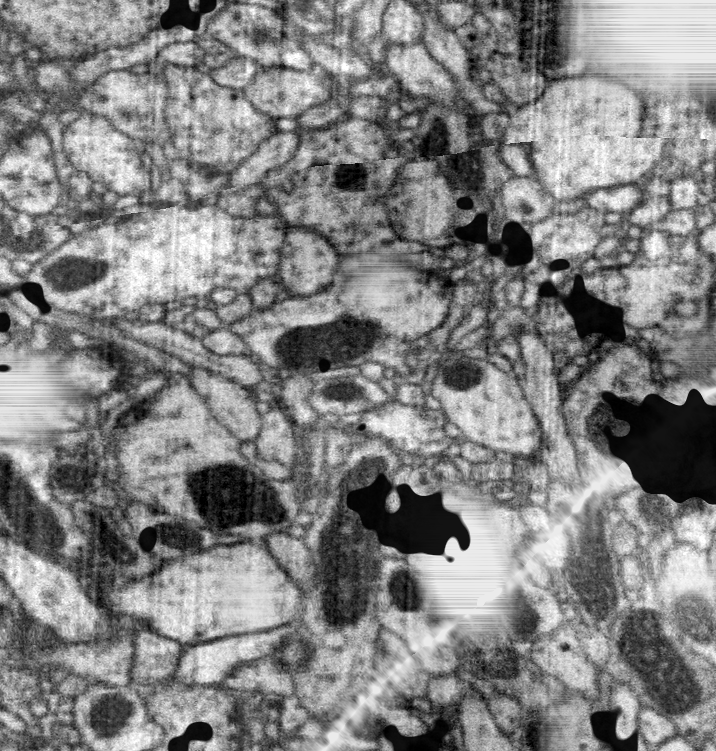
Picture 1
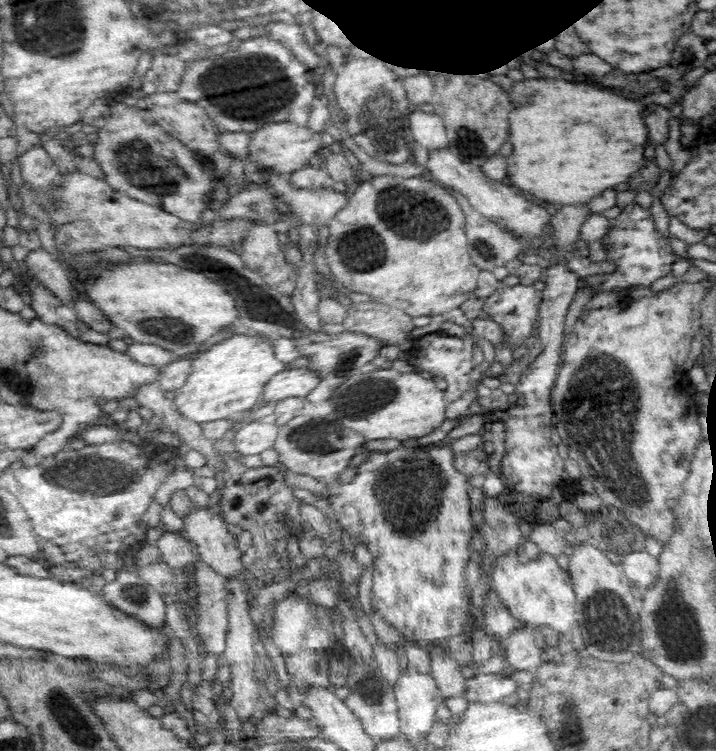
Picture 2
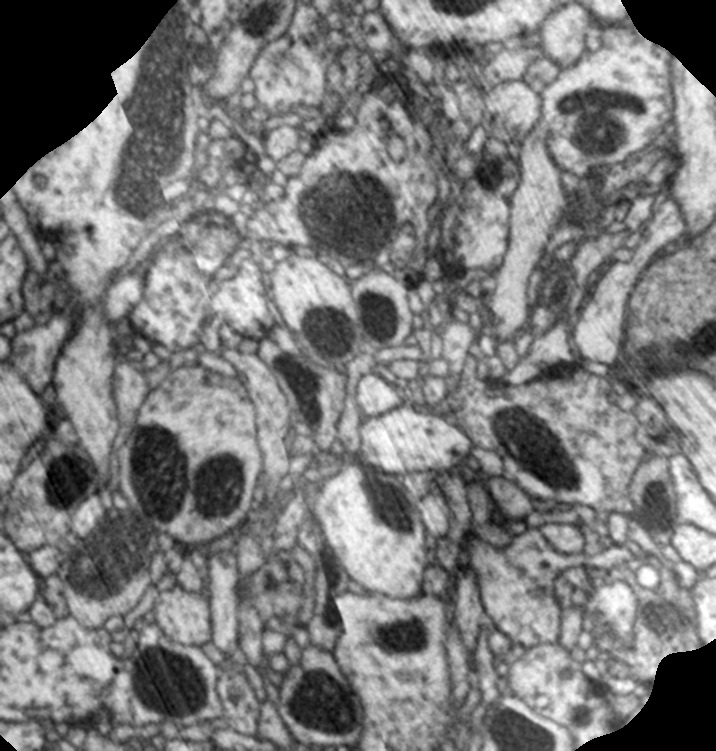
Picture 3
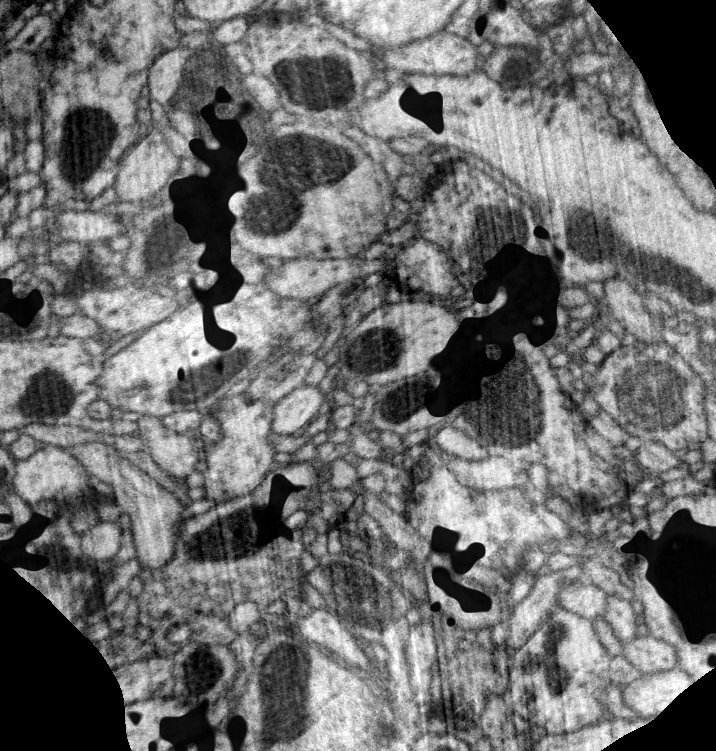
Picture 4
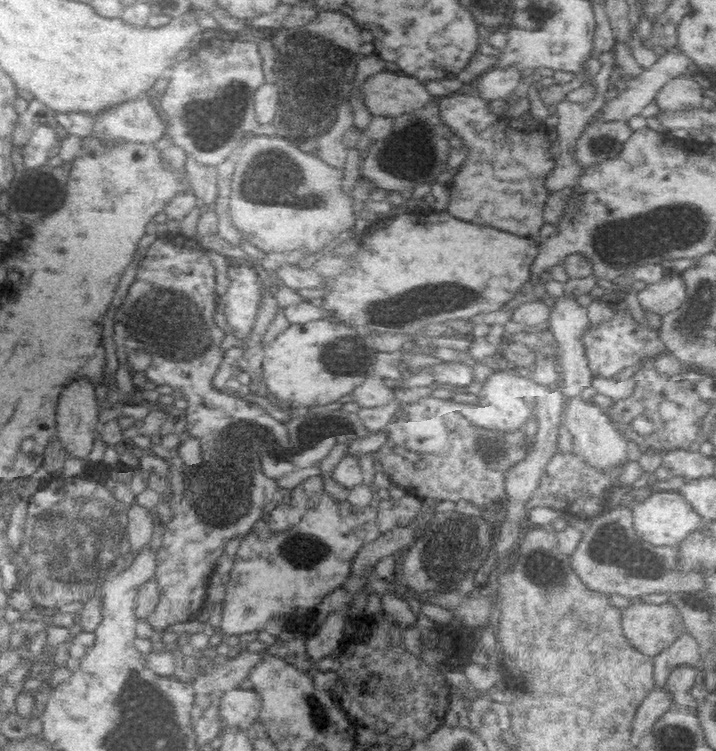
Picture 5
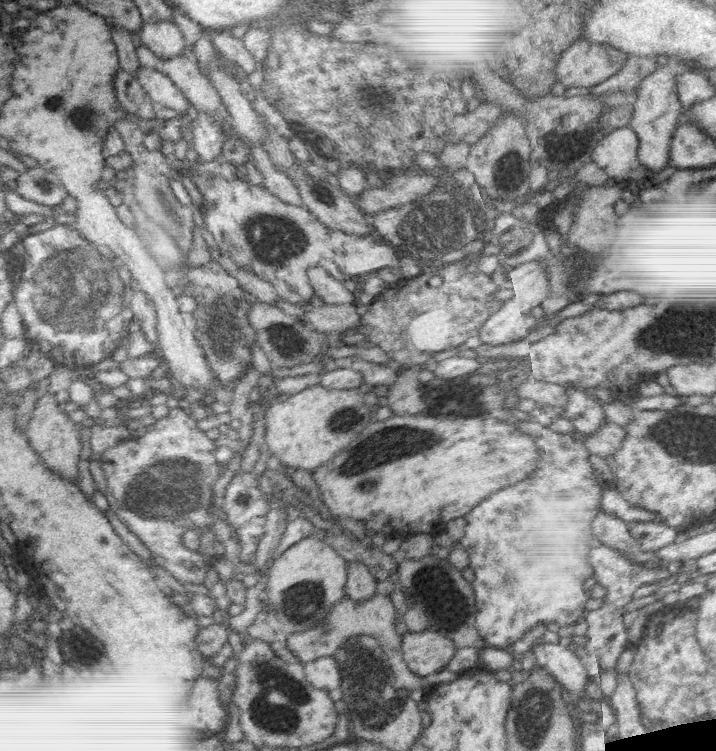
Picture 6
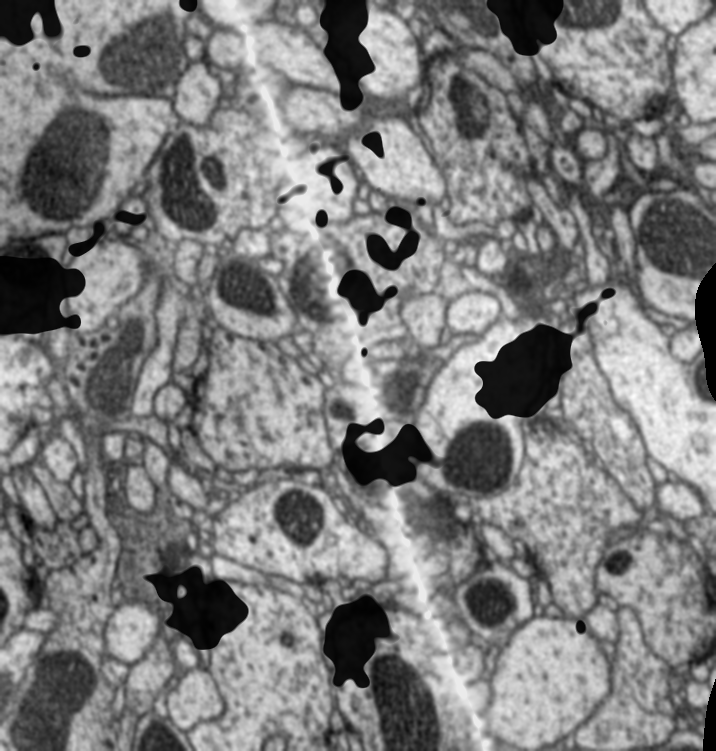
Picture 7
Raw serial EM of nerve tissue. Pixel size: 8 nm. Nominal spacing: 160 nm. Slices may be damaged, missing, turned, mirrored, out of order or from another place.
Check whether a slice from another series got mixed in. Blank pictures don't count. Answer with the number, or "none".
7

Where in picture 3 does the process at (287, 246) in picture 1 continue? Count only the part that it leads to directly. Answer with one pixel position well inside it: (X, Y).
(405, 438)

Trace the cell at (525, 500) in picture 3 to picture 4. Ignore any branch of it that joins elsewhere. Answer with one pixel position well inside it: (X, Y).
(153, 508)

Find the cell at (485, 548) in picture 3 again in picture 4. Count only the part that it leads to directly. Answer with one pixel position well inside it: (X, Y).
(52, 472)

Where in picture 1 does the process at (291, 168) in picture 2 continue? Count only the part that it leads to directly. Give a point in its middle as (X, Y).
(280, 92)

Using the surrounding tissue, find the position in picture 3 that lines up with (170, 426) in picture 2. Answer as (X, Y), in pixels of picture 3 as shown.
(457, 439)

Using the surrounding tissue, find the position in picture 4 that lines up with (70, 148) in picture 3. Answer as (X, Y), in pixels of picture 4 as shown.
(617, 139)

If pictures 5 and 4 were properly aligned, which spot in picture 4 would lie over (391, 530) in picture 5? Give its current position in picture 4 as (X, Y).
(386, 531)

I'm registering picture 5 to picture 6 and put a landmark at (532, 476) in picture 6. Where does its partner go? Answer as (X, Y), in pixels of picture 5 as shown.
(517, 241)

